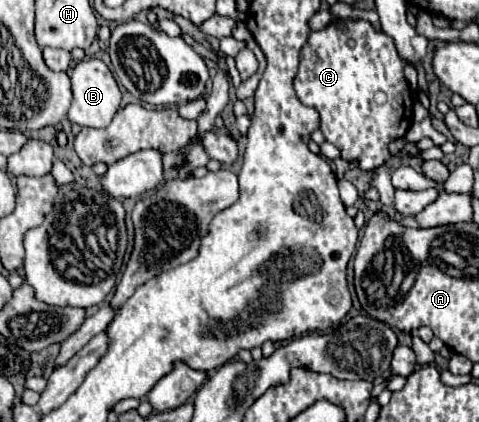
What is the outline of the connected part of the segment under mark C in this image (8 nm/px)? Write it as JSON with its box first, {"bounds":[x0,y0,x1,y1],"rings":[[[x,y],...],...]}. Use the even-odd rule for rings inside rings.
{"bounds":[293,19,413,171],"rings":[[[365,19],[337,21],[321,31],[313,31],[301,49],[293,87],[303,105],[317,109],[319,129],[325,141],[333,143],[345,161],[357,161],[363,171],[375,171],[383,165],[391,157],[389,143],[401,139],[413,121],[413,93],[403,75],[403,61],[397,55],[395,43],[387,33],[379,33]],[[377,95],[383,95],[383,101],[379,101]]]}

